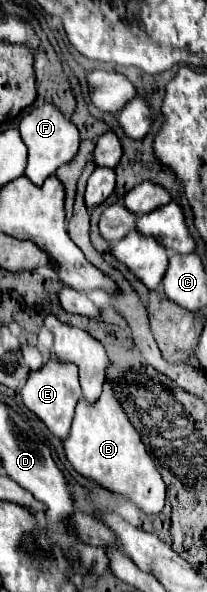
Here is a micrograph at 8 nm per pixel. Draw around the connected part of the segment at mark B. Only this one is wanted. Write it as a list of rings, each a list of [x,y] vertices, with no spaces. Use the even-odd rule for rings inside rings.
[[[112,380],[104,382],[104,390],[96,402],[88,402],[80,398],[68,440],[64,442],[64,450],[70,464],[82,476],[100,482],[112,492],[128,496],[146,514],[158,514],[164,508],[166,484],[152,456],[148,454],[140,434],[128,420],[120,400],[116,398]]]

